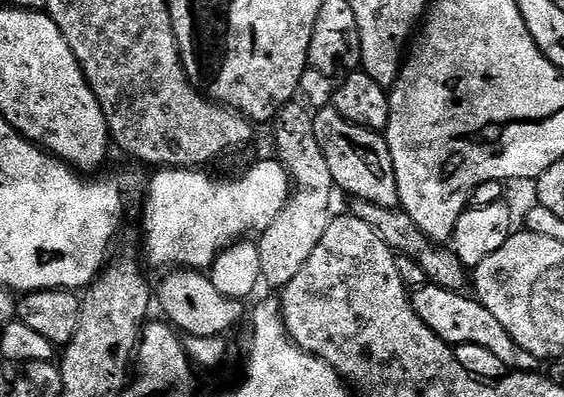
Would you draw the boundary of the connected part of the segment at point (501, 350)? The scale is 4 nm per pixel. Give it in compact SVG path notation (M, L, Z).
M430 282L410 293L411 305L417 318L421 318L421 322L425 322L425 326L429 326L429 330L433 330L437 338L441 338L445 343L452 346L456 344L485 346L485 350L493 350L493 354L501 358L504 369L511 372L534 372L540 367L541 361L533 354L529 354L525 346L517 346L509 330L505 330L505 326L501 326L501 322L497 322L497 318L489 314L487 307L478 298L463 295L462 291L454 292L448 288L439 288Z

